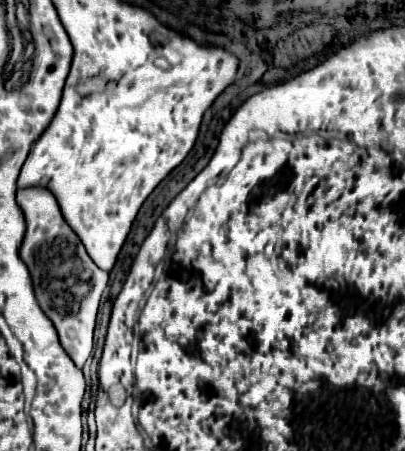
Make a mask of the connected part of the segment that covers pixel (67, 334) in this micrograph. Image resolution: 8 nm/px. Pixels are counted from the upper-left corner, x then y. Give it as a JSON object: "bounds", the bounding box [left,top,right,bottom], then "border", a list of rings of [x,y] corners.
{"bounds":[16,189,108,369],"border":[[[18,189],[16,201],[26,217],[26,235],[20,245],[20,257],[32,275],[36,299],[46,317],[54,323],[64,351],[72,357],[76,367],[82,369],[92,353],[98,305],[102,291],[108,285],[108,273],[98,269],[88,257],[82,241],[64,221],[58,201],[48,189]]]}

